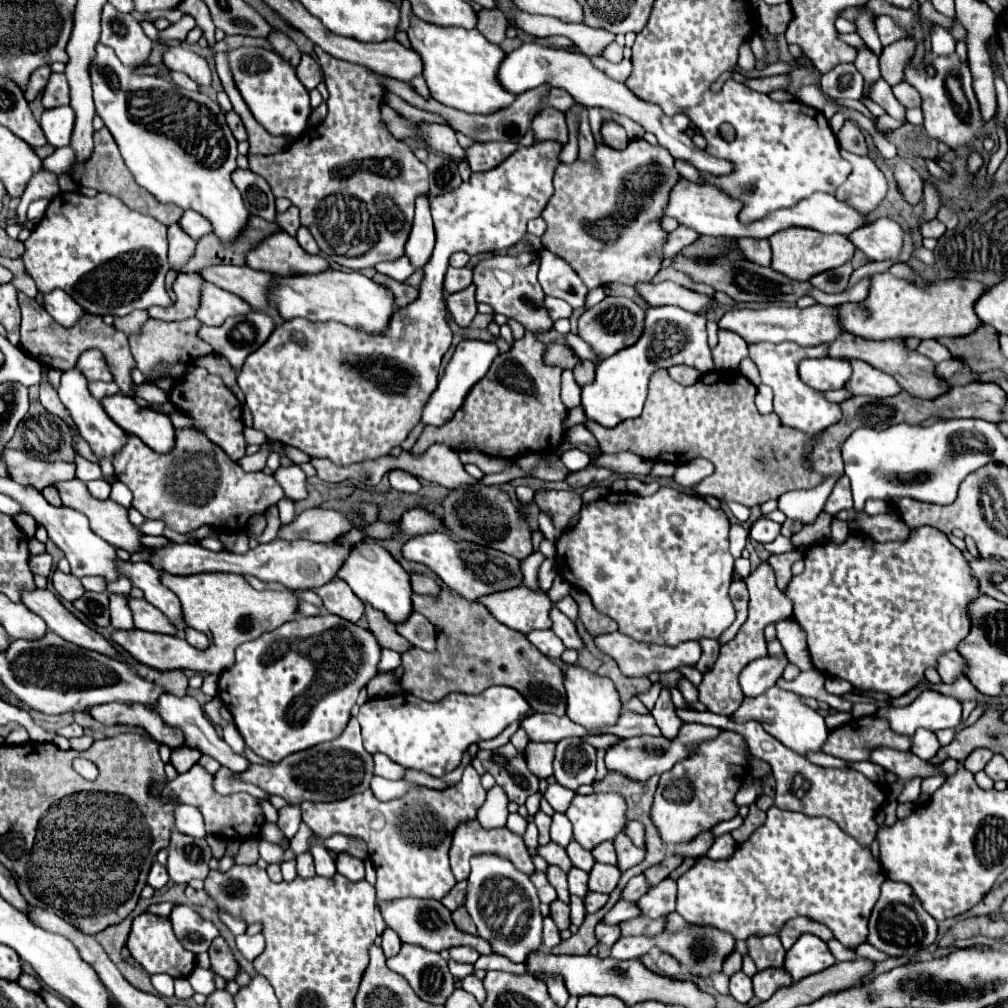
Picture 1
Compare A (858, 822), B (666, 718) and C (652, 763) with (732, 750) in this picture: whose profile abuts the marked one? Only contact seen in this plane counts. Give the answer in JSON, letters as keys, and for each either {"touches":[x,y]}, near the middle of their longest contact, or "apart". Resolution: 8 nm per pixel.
{"A":{"touches":[740,735]},"B":"apart","C":{"touches":[692,753]}}

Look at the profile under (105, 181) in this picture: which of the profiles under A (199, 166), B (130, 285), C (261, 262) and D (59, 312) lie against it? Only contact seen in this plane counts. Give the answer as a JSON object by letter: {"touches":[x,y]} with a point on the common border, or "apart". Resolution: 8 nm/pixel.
{"A":{"touches":[135,178]},"B":{"touches":[134,209]},"C":"apart","D":"apart"}

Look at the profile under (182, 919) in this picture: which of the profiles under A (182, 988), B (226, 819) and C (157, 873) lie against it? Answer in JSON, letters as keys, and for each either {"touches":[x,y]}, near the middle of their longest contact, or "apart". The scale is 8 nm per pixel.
{"A":"apart","B":"apart","C":"apart"}

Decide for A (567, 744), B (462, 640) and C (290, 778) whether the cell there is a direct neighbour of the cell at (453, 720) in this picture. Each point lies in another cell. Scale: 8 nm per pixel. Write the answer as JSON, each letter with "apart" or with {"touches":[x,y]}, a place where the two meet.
{"A":"apart","B":{"touches":[472,694]},"C":{"touches":[362,737]}}

